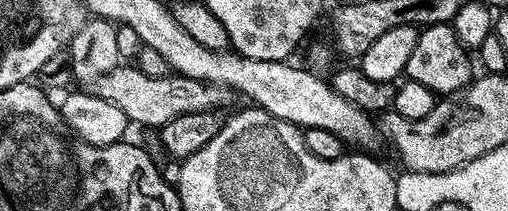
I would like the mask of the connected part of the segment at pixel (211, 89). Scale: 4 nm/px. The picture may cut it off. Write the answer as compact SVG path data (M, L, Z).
M120 66L97 78L93 82L93 91L95 95L113 102L113 106L118 106L132 125L144 124L155 130L162 129L164 124L173 122L178 116L214 113L219 110L215 108L221 107L229 96L228 89L220 88L218 84L206 84L203 80L178 74L153 78L137 66Z

